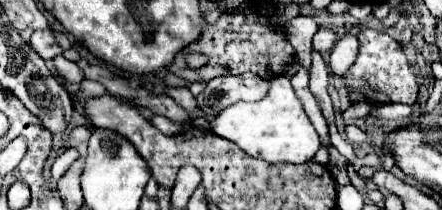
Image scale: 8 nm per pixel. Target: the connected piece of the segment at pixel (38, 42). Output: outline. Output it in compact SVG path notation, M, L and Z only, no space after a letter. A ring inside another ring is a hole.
M37 30L37 32L33 32L29 44L31 44L31 48L33 48L43 60L51 60L51 58L55 58L57 54L63 52L63 50L57 46L51 30Z

